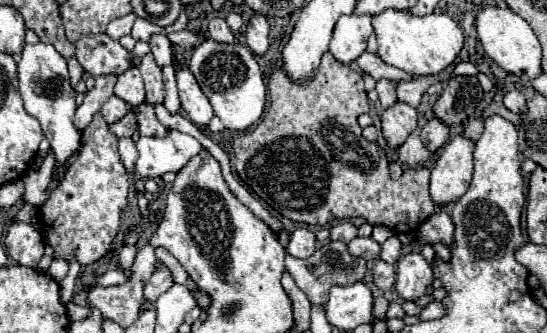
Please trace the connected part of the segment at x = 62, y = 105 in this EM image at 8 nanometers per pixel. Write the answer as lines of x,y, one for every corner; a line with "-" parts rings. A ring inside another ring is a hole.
45,42
39,44
25,44
21,62
17,64
19,72
19,92
25,102
25,110
39,120
41,130
45,138
51,144
51,150
55,154
55,178
61,182
67,172
67,162
69,158
79,150
81,146
81,130
77,130
73,118
75,118
75,88
71,86
69,70
65,58

